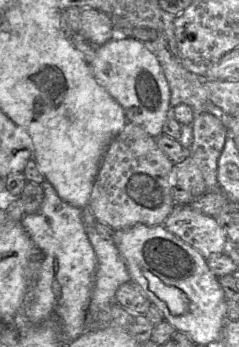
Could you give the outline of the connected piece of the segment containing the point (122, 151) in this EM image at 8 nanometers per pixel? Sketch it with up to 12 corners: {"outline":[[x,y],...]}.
{"outline":[[127,122],[108,144],[88,206],[115,230],[163,225],[173,163]]}

